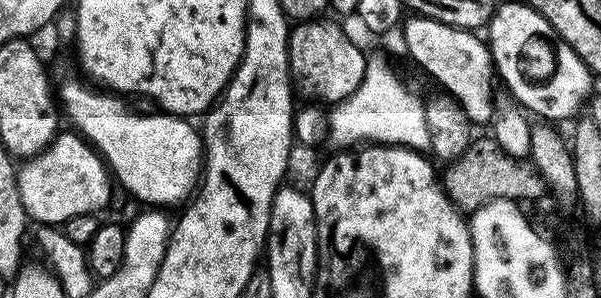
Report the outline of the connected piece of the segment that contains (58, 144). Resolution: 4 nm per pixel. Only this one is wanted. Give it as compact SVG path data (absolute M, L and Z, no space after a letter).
M60 131L44 152L18 165L21 202L36 225L63 226L66 220L101 211L111 200L113 176L103 157L82 135L71 132Z

